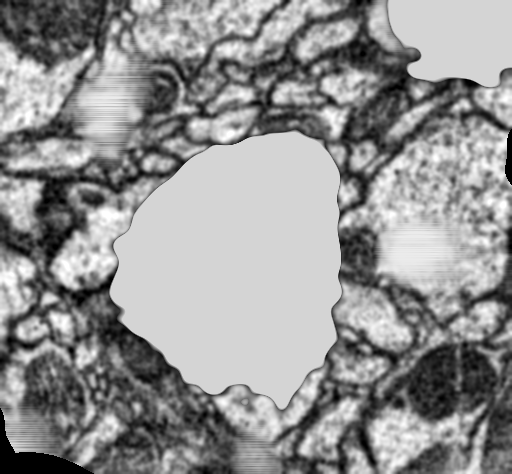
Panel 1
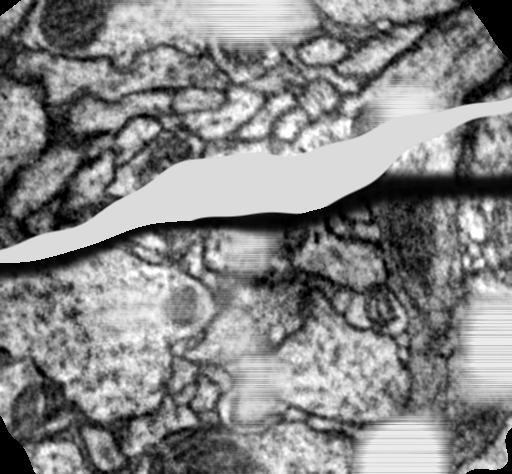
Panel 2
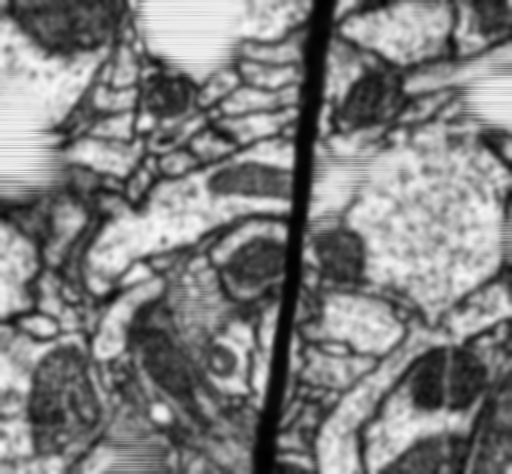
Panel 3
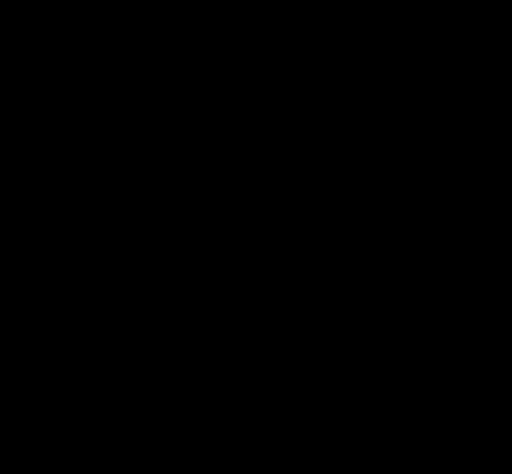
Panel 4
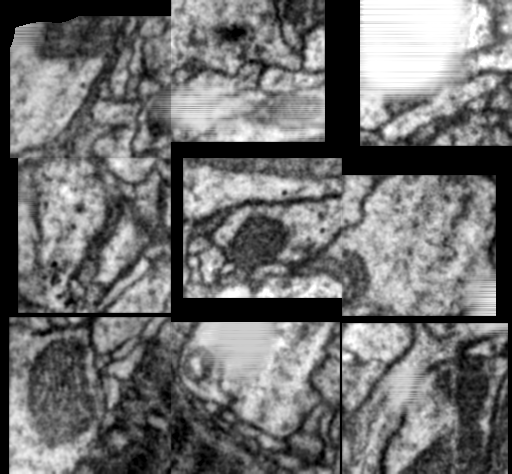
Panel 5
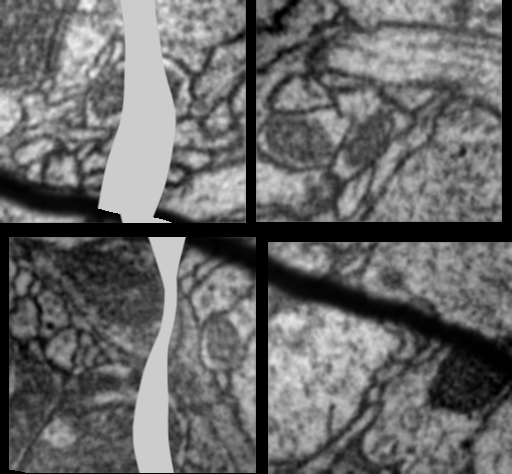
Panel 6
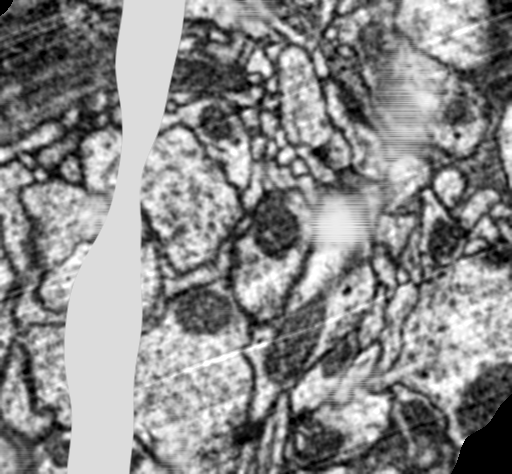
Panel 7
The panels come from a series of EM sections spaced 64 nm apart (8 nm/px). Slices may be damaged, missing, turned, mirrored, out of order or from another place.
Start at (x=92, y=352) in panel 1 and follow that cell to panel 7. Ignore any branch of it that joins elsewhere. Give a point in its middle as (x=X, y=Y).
(x=301, y=110)

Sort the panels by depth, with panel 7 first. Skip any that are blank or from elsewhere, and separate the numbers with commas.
7, 5, 3, 1, 2, 6

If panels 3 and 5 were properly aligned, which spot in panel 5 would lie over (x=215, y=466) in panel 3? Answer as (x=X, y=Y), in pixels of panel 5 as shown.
(x=185, y=469)

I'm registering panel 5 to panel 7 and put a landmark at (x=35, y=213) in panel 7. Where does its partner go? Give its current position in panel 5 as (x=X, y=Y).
(x=362, y=431)

